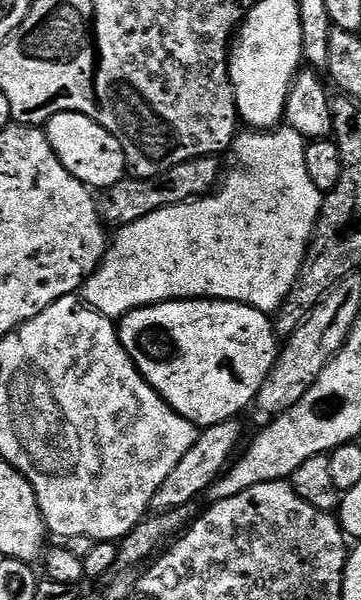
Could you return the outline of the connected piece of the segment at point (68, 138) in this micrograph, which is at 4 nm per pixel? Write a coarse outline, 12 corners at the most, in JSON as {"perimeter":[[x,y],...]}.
{"perimeter":[[87,115],[44,130],[63,167],[104,191],[127,176],[119,139]]}

